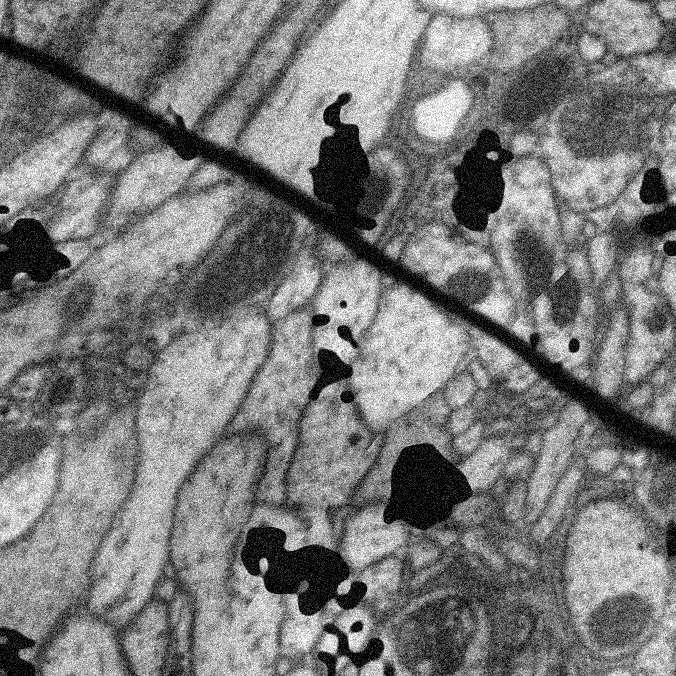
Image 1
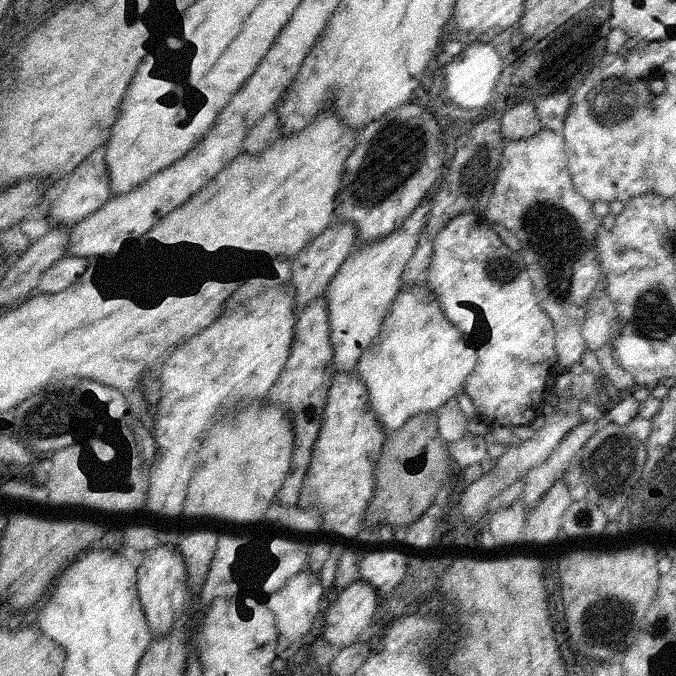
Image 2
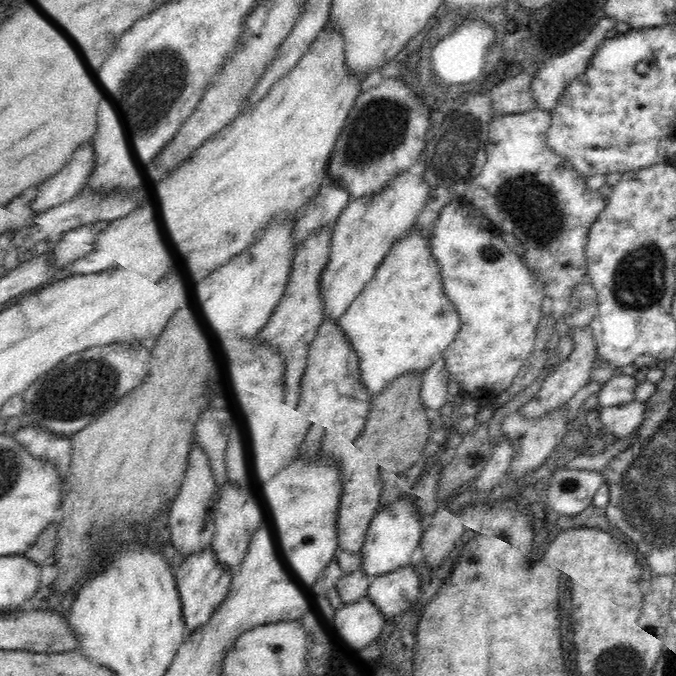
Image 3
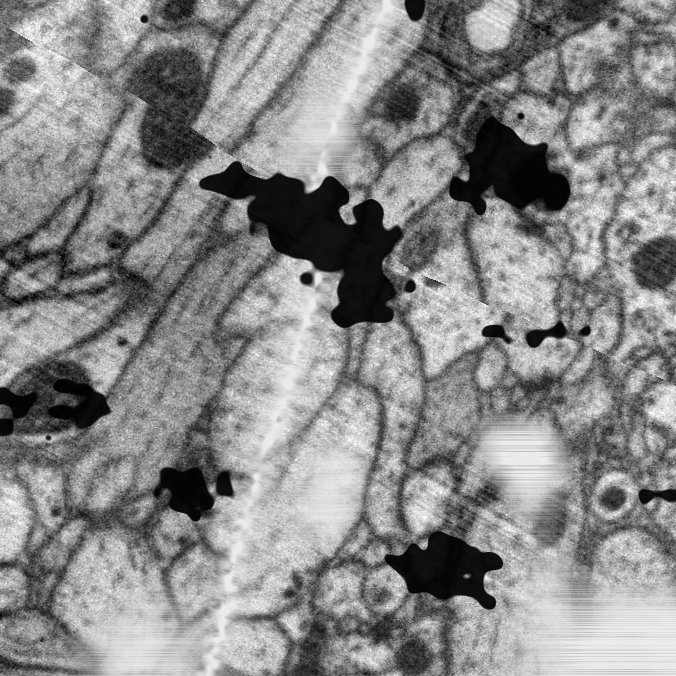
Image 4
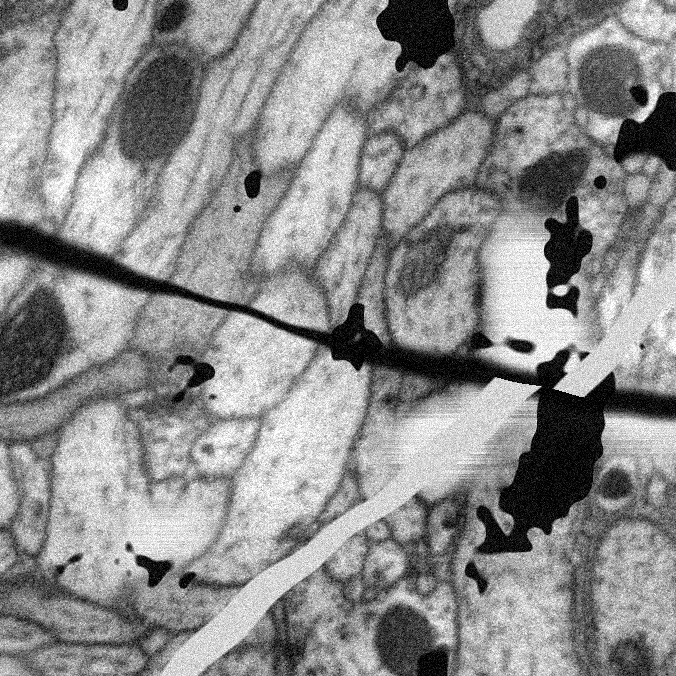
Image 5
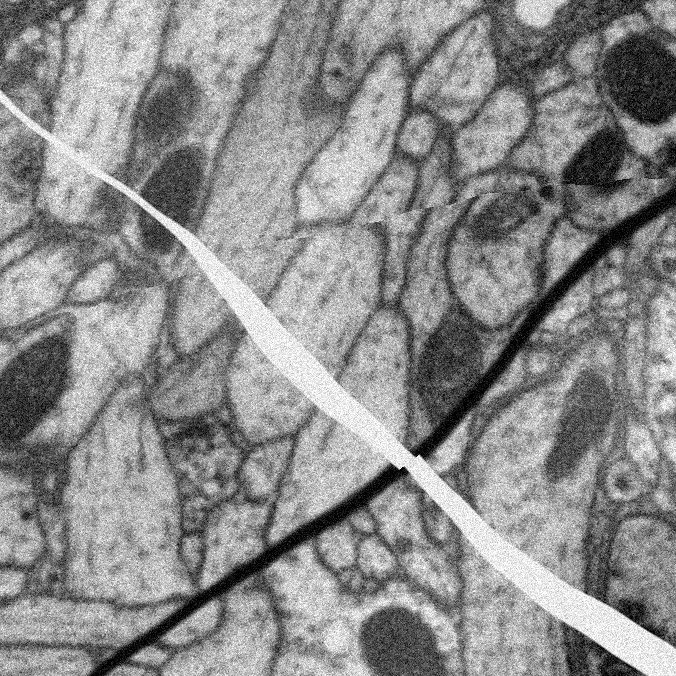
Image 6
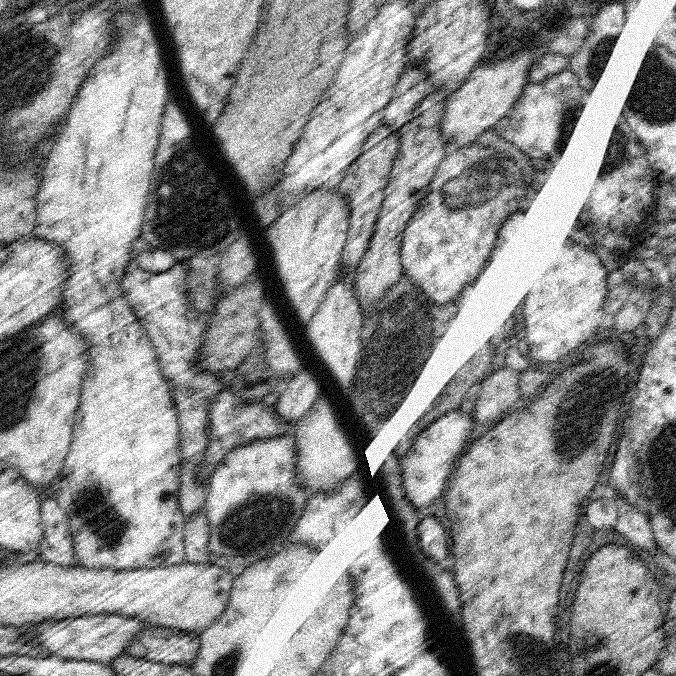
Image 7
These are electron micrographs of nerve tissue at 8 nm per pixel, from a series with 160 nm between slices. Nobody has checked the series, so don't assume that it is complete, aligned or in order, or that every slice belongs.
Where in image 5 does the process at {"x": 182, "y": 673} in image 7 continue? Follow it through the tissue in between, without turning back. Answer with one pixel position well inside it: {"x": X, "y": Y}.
{"x": 102, "y": 672}

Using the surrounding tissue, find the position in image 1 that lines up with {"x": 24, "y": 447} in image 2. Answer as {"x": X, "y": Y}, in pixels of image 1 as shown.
{"x": 21, "y": 423}

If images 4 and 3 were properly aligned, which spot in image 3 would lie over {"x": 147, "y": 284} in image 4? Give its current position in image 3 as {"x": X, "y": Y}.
{"x": 142, "y": 249}

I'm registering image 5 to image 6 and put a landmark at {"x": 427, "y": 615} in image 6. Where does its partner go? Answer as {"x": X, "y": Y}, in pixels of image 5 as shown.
{"x": 437, "y": 605}

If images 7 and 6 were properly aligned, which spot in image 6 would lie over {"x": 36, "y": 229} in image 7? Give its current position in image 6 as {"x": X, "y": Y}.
{"x": 25, "y": 252}

